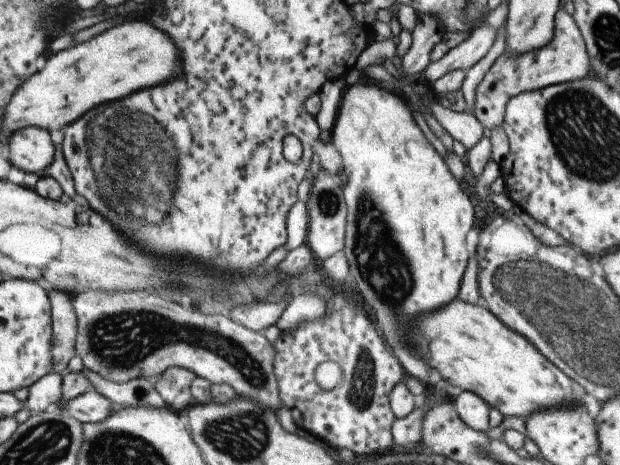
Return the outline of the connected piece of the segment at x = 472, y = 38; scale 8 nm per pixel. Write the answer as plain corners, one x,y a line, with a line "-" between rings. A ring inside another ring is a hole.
487,25
477,26
461,44
447,51
439,60
429,61
423,70
426,80
433,82
453,70
467,71
489,50
495,31

